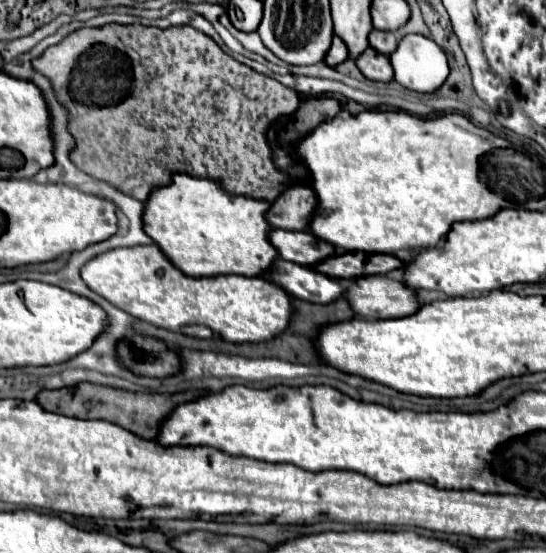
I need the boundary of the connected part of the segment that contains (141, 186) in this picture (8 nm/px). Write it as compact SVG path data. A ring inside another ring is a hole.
M107 23L103 27L83 27L77 29L73 33L69 33L61 43L45 49L45 53L37 59L33 59L33 69L43 73L51 85L53 91L57 95L57 99L61 101L61 105L65 105L65 109L69 111L69 133L75 139L75 149L69 153L69 159L87 175L101 179L109 185L113 185L117 191L137 199L137 201L145 201L147 195L151 193L153 187L165 185L171 181L171 175L175 173L185 173L197 179L209 179L221 185L223 191L231 193L231 195L243 195L243 197L251 197L251 199L267 199L273 201L277 195L283 193L283 189L289 187L289 177L285 173L281 173L277 167L273 167L271 161L271 149L267 147L265 141L265 129L267 125L277 119L279 115L289 115L299 107L299 97L295 91L283 87L277 79L273 77L265 77L261 73L255 73L253 69L241 65L239 61L235 61L233 57L229 57L227 53L221 51L221 47L209 39L207 35L195 31L193 27L169 27L169 29L157 29L157 27L145 27L145 25L119 25L119 23ZM105 139L105 159L101 159L101 145Z

